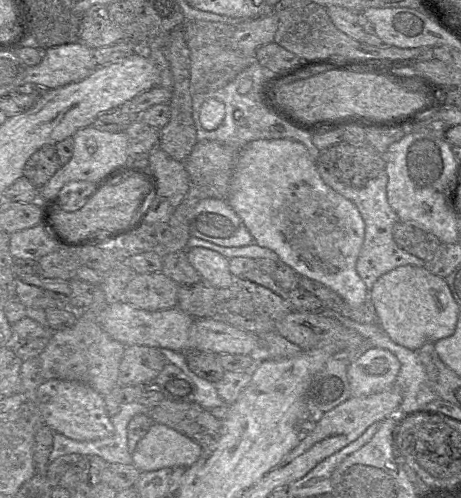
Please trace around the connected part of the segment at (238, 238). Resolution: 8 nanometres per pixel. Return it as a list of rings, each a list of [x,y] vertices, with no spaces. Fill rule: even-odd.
[[[226,199],[200,200],[188,214],[192,237],[223,247],[242,247],[254,242],[250,232]]]

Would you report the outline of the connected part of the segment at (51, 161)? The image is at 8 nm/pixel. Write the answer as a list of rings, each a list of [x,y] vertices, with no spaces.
[[[44,145],[28,159],[23,175],[37,188],[41,188],[60,166],[55,145]]]

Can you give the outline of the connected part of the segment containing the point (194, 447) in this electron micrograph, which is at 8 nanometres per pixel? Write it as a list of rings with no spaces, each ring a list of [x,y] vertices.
[[[153,423],[132,454],[132,463],[141,472],[167,467],[188,468],[202,455],[202,447],[174,429]]]

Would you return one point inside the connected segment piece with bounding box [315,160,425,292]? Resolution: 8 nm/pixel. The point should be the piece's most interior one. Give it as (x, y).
(379, 254)

